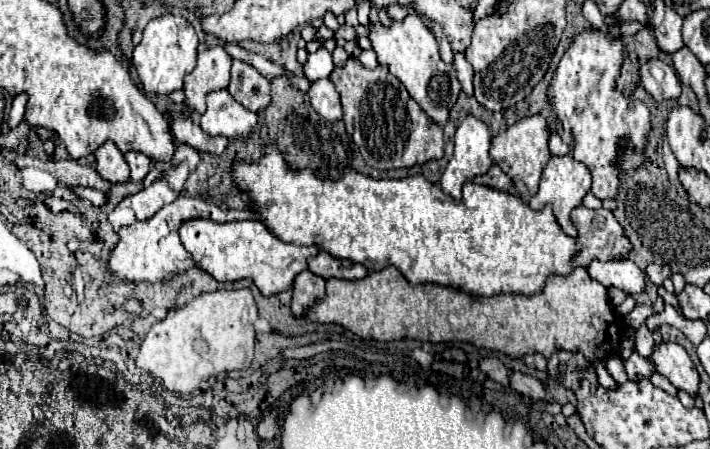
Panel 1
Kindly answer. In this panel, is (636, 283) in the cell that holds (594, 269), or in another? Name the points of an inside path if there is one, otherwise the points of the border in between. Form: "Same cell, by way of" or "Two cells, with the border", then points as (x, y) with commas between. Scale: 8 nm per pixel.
Same cell, by way of (624, 272)

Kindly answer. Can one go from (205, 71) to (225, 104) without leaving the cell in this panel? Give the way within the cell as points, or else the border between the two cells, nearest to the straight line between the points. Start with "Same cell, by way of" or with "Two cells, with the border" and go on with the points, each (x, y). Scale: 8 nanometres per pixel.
Two cells, with the border (200, 116), (203, 114), (204, 108), (207, 107), (205, 99), (208, 95), (208, 92), (225, 91), (225, 89), (227, 89)

